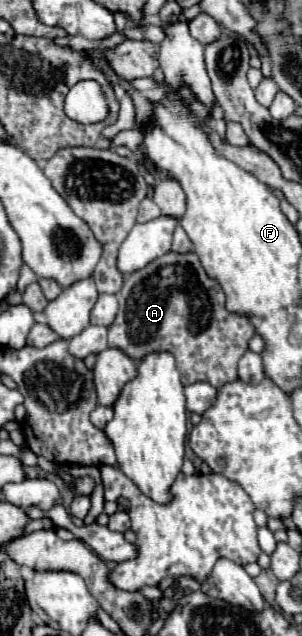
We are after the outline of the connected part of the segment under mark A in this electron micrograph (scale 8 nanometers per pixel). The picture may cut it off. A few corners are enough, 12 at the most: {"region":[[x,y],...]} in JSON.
{"region":[[193,252],[125,276],[109,346],[237,380],[255,336]]}

